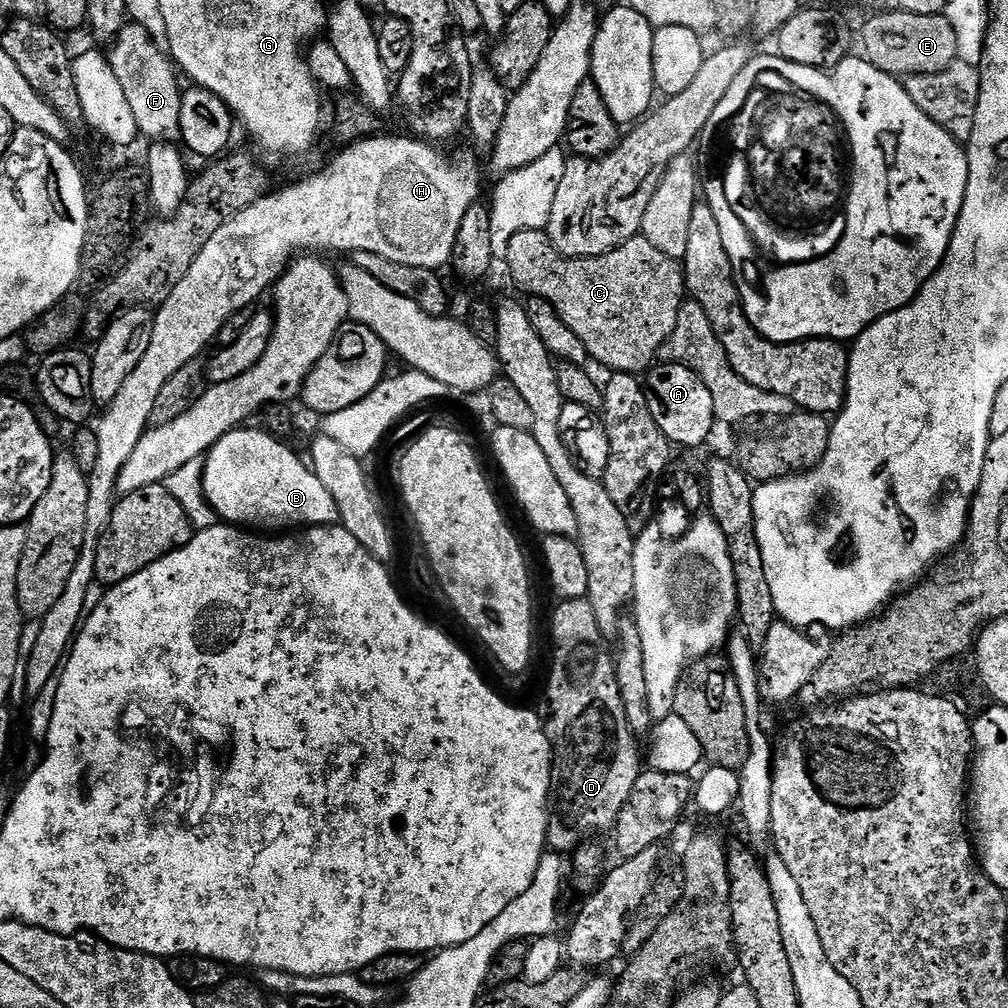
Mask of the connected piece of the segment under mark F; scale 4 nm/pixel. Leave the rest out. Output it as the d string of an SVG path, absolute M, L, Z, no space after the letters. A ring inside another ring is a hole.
M135 22L125 23L116 39L111 41L109 63L114 70L114 78L130 102L134 114L137 133L149 136L152 142L176 142L180 140L180 98L182 87L176 81L177 69L163 47L156 45L150 34Z

